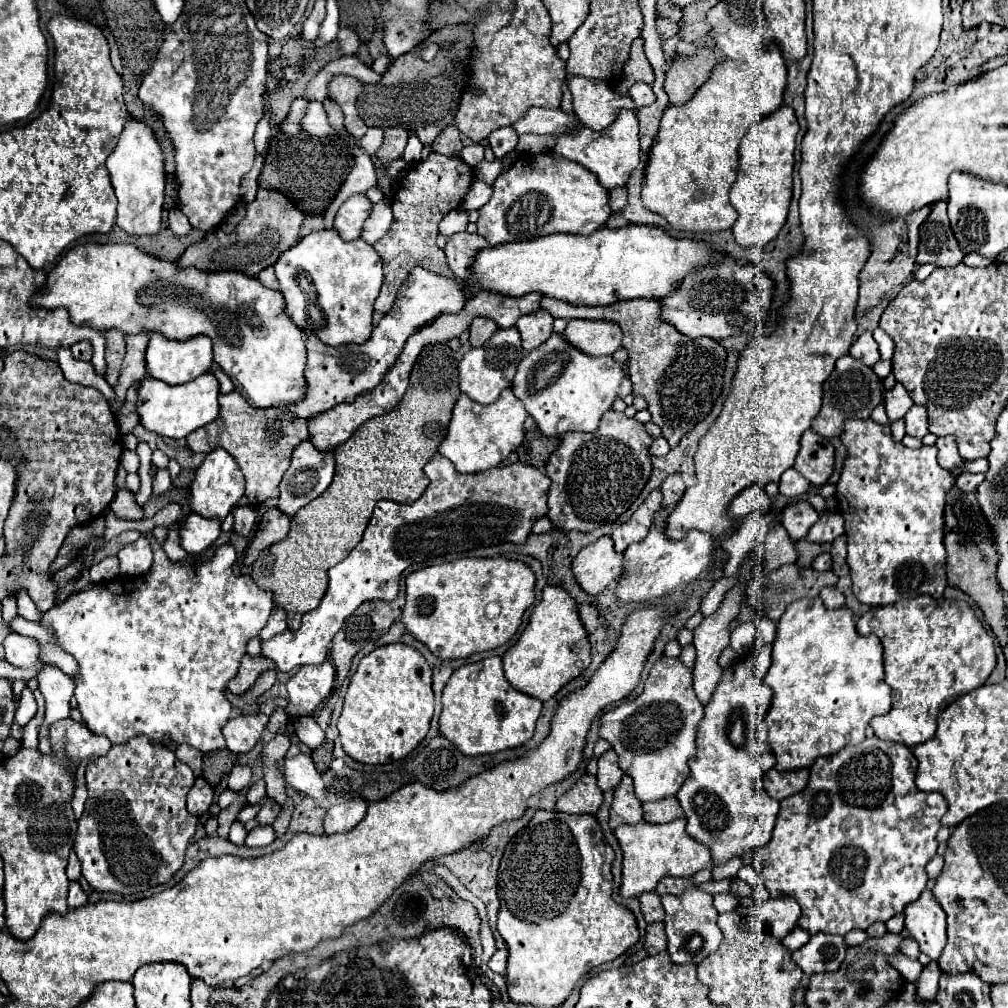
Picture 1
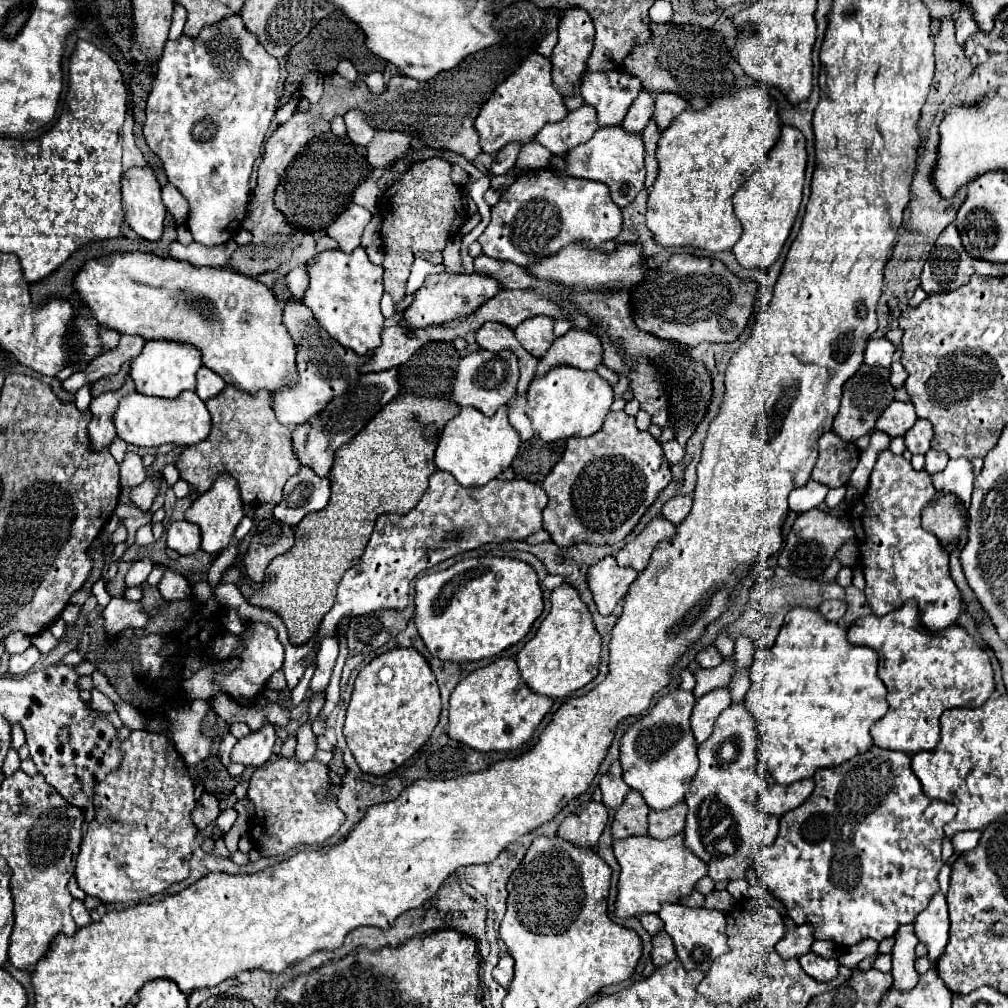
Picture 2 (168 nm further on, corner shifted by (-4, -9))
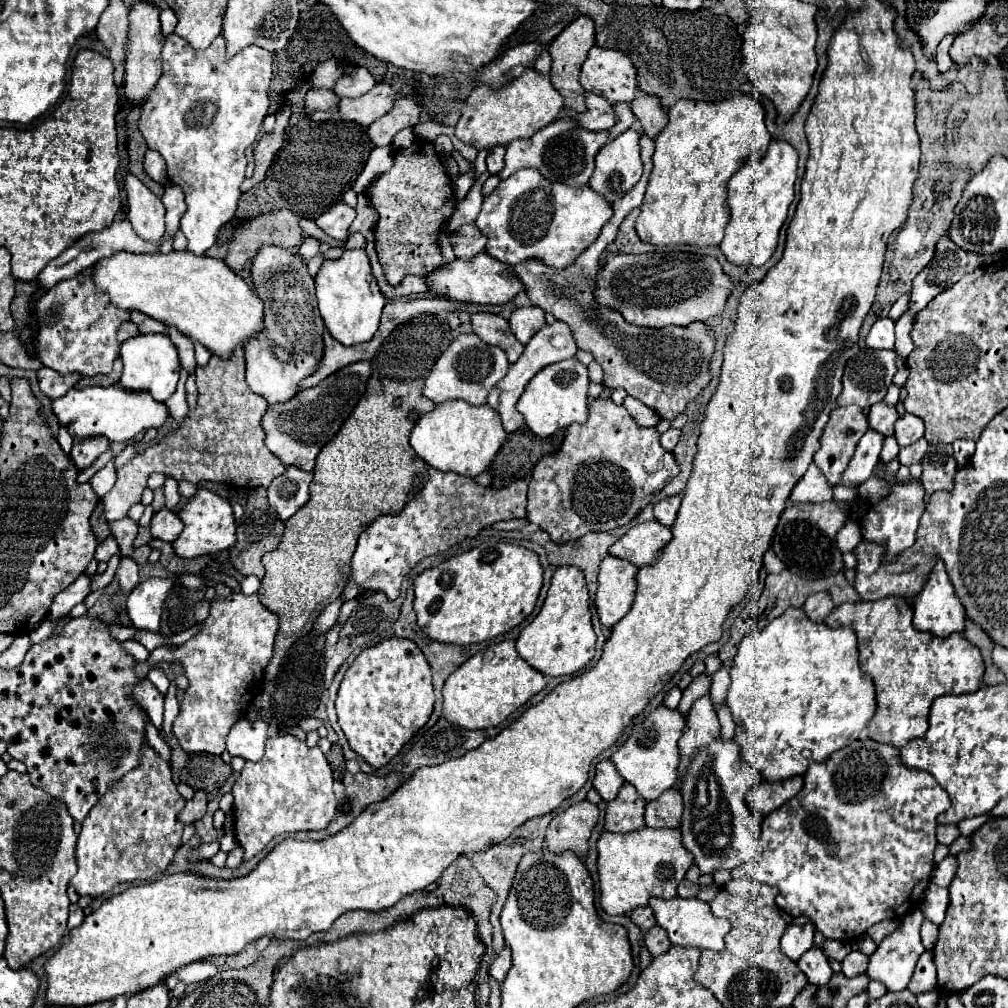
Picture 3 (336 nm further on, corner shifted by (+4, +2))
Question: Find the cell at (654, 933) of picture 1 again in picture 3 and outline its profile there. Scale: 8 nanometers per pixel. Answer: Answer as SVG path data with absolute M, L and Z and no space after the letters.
M658 925L652 927L652 929L644 935L644 943L646 943L648 951L650 951L654 957L660 955L660 953L666 953L666 951L672 947L666 931L664 931L662 927L658 927Z

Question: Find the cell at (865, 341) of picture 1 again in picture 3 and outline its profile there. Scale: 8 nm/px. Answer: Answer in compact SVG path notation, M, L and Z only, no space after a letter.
M878 319L866 337L866 345L874 349L894 347L894 319Z

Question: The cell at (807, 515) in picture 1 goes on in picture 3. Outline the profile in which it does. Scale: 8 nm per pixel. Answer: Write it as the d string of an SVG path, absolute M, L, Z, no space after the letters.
M836 501L828 503L788 503L780 515L772 539L772 551L786 563L786 569L804 579L822 579L842 571L844 561L836 545L836 533L846 525L848 511Z

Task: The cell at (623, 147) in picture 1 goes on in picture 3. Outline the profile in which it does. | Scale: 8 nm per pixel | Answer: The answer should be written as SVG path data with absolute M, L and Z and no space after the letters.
M628 129L604 145L596 155L596 169L590 179L590 187L608 203L626 195L640 181L642 161L638 139L640 133L636 129Z

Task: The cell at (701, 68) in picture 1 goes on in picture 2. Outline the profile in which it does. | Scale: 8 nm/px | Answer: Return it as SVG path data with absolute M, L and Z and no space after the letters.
M654 94L654 100L656 100L654 120L660 130L668 128L670 122L688 106L688 102L684 102L684 98L680 98L678 94Z

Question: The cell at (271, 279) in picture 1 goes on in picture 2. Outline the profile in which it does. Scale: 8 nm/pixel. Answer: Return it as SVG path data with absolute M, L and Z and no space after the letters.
M304 266L302 268L294 268L290 274L286 274L286 290L290 294L290 298L302 298L306 286L308 286L308 276L304 272Z

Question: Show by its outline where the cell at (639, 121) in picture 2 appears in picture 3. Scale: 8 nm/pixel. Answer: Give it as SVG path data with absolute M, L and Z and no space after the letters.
M630 103L616 105L616 113L618 113L618 123L610 131L590 133L576 123L572 113L568 113L564 119L558 119L558 121L550 123L548 127L544 127L542 131L538 131L532 139L528 139L528 141L520 139L516 143L510 143L506 147L506 165L500 173L500 179L508 179L518 169L530 167L530 169L538 169L548 181L566 183L566 185L586 185L594 171L596 153L606 143L610 143L616 135L620 135L624 129L630 129L634 125L634 115L630 111Z

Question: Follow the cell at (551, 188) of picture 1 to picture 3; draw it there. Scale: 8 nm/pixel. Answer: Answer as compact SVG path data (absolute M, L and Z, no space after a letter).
M520 169L508 179L500 181L498 189L484 199L476 225L488 237L486 253L492 255L494 259L508 265L518 265L528 259L540 259L542 263L554 269L564 269L570 267L578 259L578 255L600 235L602 225L610 217L612 217L610 203L600 193L592 191L588 185L570 187L564 183L552 183L534 169Z

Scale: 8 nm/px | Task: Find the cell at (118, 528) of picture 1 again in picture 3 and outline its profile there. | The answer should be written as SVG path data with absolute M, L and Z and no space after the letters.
M128 517L120 519L120 521L114 521L110 523L112 527L112 535L116 537L118 545L120 545L120 553L126 557L132 553L132 541L136 539L136 533L138 533L138 523L136 521L130 521Z

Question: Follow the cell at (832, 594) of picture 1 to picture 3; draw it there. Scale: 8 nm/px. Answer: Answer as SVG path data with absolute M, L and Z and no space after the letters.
M814 593L806 599L802 609L806 611L808 619L812 619L814 623L822 623L826 619L826 615L834 609L834 603L828 593Z

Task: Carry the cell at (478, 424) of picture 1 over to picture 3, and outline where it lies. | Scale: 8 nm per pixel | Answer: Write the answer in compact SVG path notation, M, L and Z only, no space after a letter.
M446 401L436 405L434 411L422 415L410 433L410 445L418 457L430 467L440 471L452 471L464 477L476 477L488 469L496 451L506 439L506 431L500 425L500 417L488 405L472 407L464 401Z

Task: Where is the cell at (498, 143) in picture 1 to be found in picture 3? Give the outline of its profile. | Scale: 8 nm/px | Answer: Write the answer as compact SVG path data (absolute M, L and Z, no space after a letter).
M494 147L488 157L486 157L486 165L488 165L488 171L492 175L498 175L502 169L504 169L504 153L506 153L506 147Z

